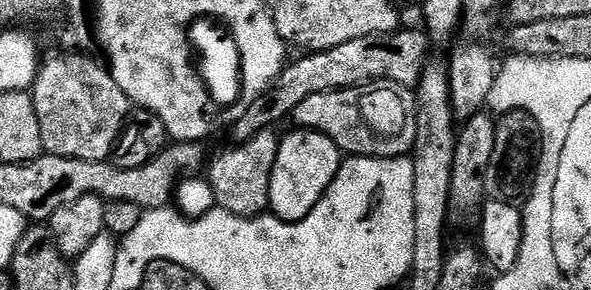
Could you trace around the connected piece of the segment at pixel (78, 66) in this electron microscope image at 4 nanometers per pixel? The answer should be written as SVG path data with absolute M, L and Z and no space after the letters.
M68 51L60 56L64 57L56 57L53 61L45 60L39 66L36 81L30 90L34 111L38 115L38 123L42 131L44 153L83 161L108 161L130 116L128 97L122 91L122 87L118 87L111 72L103 64L100 66L98 62L91 61L90 58L84 57L88 55L80 51Z

